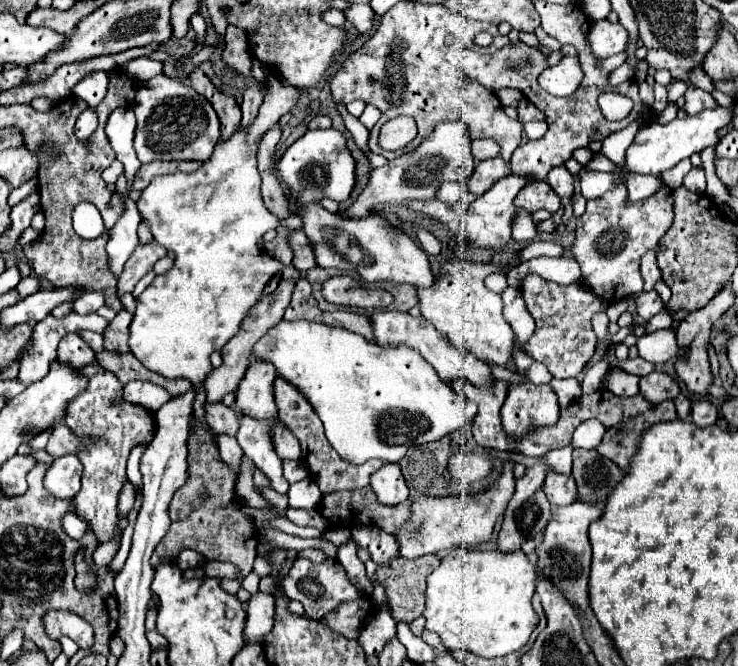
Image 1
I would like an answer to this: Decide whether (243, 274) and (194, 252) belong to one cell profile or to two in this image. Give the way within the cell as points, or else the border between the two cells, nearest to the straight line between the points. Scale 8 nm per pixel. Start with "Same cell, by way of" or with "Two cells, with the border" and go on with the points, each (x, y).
Same cell, by way of (219, 263)

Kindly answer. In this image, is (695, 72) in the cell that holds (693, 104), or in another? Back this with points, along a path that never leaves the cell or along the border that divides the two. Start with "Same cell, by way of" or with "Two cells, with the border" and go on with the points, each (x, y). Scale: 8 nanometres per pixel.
Two cells, with the border (691, 84), (693, 86), (704, 89), (704, 91), (710, 92)

